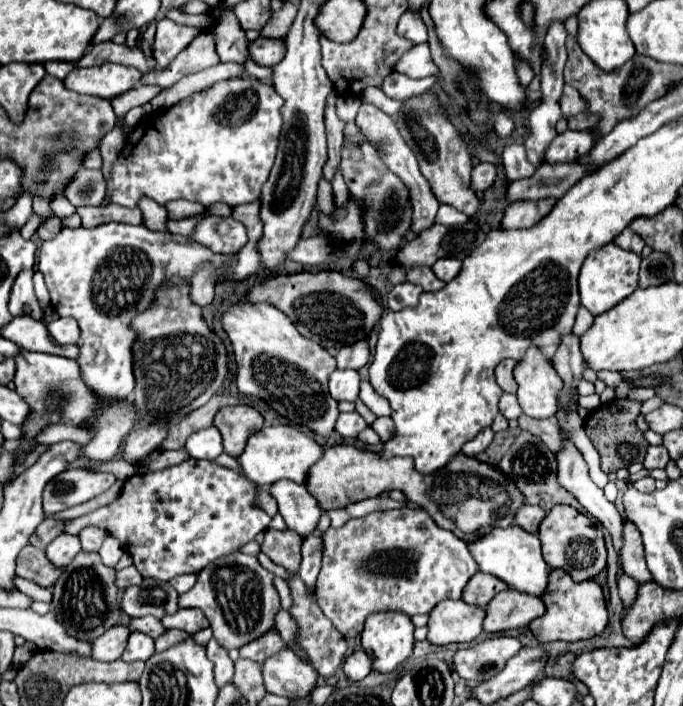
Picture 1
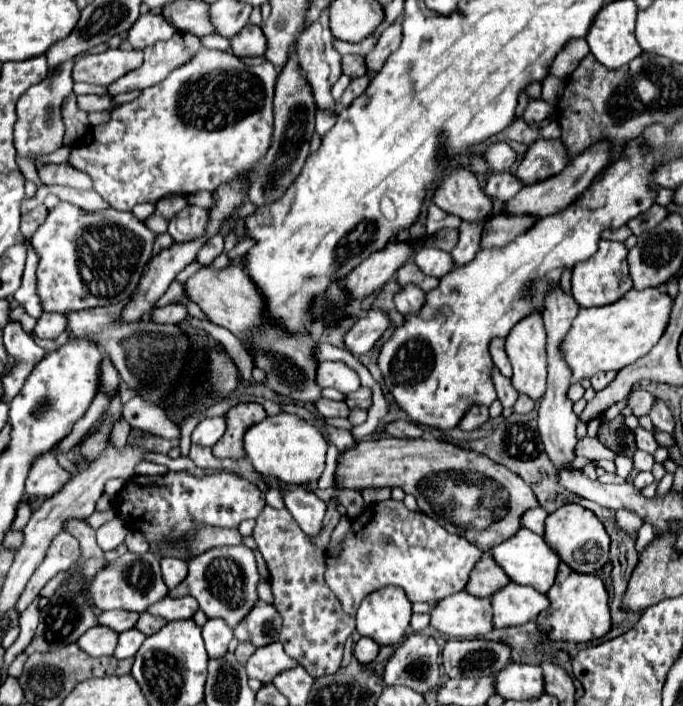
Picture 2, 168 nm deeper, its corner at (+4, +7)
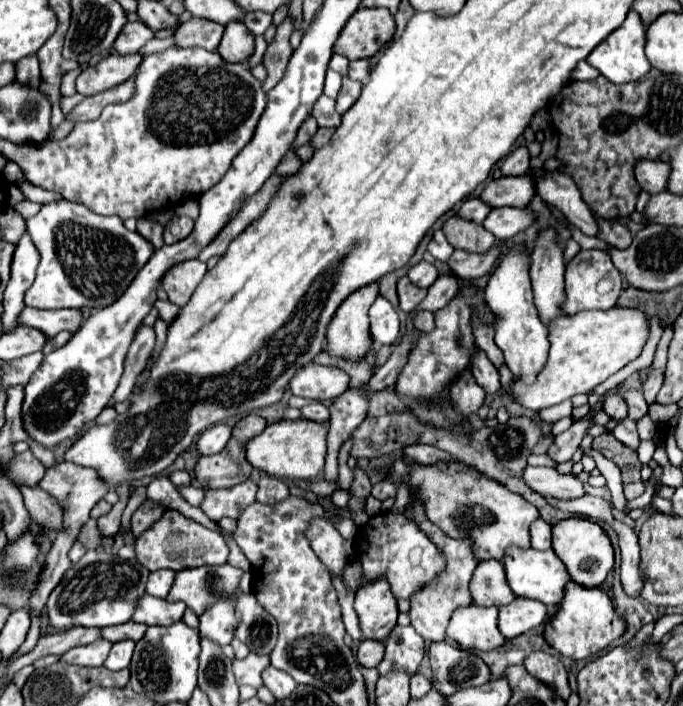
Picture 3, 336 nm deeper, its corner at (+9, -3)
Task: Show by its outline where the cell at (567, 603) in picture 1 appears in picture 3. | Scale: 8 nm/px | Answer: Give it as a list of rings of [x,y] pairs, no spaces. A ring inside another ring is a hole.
[[[571,580],[565,586],[565,596],[559,602],[557,612],[545,624],[543,638],[559,654],[573,658],[573,660],[581,660],[607,648],[615,638],[623,634],[623,630],[625,630],[625,622],[623,618],[619,618],[619,614],[615,614],[613,602],[603,590],[585,588]]]

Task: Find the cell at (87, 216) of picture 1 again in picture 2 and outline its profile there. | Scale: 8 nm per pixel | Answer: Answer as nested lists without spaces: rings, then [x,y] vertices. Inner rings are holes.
[[[42,186],[42,188],[38,188],[34,198],[24,198],[22,214],[36,208],[38,204],[42,204],[46,194],[56,194],[60,200],[68,200],[68,202],[72,202],[72,204],[80,206],[82,210],[88,210],[88,212],[108,208],[108,204],[104,204],[104,200],[100,200],[100,196],[94,190],[74,190],[68,186]]]

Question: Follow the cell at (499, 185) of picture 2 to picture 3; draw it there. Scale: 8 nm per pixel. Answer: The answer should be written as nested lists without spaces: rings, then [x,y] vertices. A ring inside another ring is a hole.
[[[469,198],[459,208],[459,216],[471,218],[473,222],[483,222],[489,212],[491,212],[491,206],[485,204],[481,198]]]

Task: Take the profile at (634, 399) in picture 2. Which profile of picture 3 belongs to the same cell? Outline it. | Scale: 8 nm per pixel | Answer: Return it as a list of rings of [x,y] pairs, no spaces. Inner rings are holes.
[[[617,394],[617,396],[611,396],[611,398],[605,398],[603,410],[605,410],[611,418],[615,418],[615,420],[627,418],[627,402],[625,402],[625,398],[619,396],[619,394]]]

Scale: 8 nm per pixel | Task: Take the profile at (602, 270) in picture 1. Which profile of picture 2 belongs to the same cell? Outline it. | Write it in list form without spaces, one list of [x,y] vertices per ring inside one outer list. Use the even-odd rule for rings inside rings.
[[[600,240],[596,254],[574,266],[572,296],[576,298],[576,302],[580,306],[606,306],[606,304],[612,304],[612,302],[620,300],[632,288],[626,254],[628,254],[628,250],[622,242]]]

